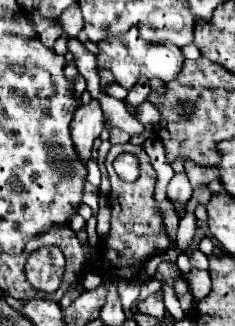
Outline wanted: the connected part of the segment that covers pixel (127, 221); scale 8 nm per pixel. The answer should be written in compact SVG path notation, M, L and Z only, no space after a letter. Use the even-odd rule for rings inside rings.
M130 142L128 144L114 144L110 148L108 156L106 156L106 170L110 174L110 184L112 184L112 190L110 190L110 196L108 196L110 210L112 210L112 220L110 220L110 230L108 230L106 236L100 238L98 248L90 246L90 240L80 242L76 232L68 224L52 226L46 232L30 238L28 244L26 244L28 250L36 250L44 244L48 244L48 246L54 244L54 246L62 248L62 252L66 254L66 272L64 272L64 282L62 282L62 288L64 288L62 294L70 288L70 284L74 280L82 280L90 272L100 274L100 276L112 276L112 278L118 278L118 280L136 280L136 278L142 276L144 264L152 258L152 254L172 248L172 240L166 232L162 212L160 212L160 208L156 204L156 198L154 198L154 184L156 184L158 176L156 176L156 170L152 168L150 158L144 152L144 148L134 146ZM122 152L134 152L140 158L140 170L142 172L140 172L138 182L134 182L134 184L122 182L112 168L112 162Z

